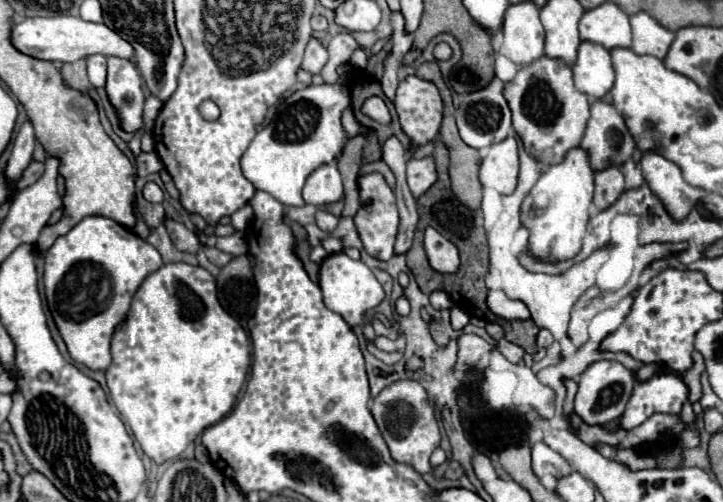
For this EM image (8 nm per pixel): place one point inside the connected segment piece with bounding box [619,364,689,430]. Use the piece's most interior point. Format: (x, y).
(665, 391)

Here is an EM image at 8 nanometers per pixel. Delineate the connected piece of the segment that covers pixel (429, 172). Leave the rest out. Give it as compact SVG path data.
M432 157L422 160L411 158L407 162L407 182L413 198L419 198L421 194L425 194L435 180L437 180L437 172L435 172L435 162Z

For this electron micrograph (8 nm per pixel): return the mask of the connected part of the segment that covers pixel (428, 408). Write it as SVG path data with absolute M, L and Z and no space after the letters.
M399 380L387 386L371 404L371 414L391 450L393 460L413 466L419 474L431 472L429 456L439 446L439 426L435 420L435 410L427 400L425 388L415 380Z

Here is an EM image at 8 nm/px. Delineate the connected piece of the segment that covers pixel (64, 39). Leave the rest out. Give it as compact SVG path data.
M53 16L53 18L27 18L11 28L11 44L19 48L19 52L49 62L75 62L79 58L87 58L93 54L103 56L119 56L131 58L133 48L119 34L115 34L105 24L85 22L79 16Z

